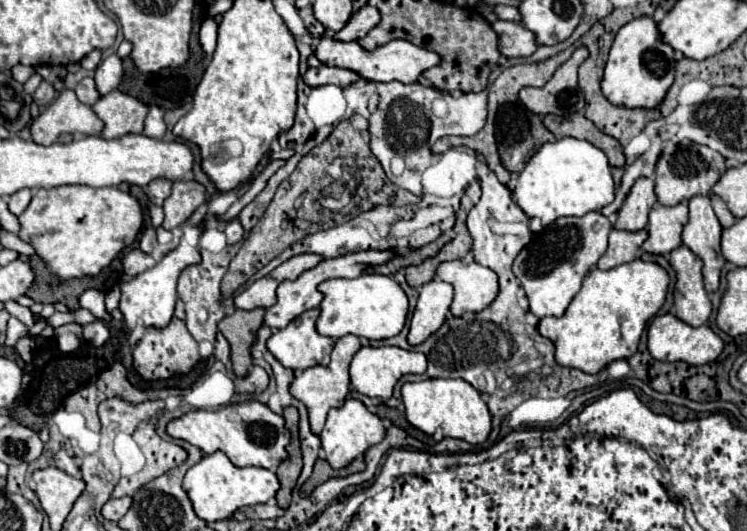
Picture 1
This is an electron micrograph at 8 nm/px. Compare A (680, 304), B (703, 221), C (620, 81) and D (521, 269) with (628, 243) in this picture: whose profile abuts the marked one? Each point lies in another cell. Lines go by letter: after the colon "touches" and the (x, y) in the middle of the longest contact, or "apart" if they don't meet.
A: apart
B: apart
C: apart
D: touches (605, 250)

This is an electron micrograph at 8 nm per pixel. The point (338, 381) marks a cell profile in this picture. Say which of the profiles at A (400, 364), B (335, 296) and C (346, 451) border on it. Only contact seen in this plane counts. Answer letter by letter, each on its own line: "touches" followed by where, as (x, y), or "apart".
A: touches (349, 366)
B: touches (347, 334)
C: touches (329, 410)

